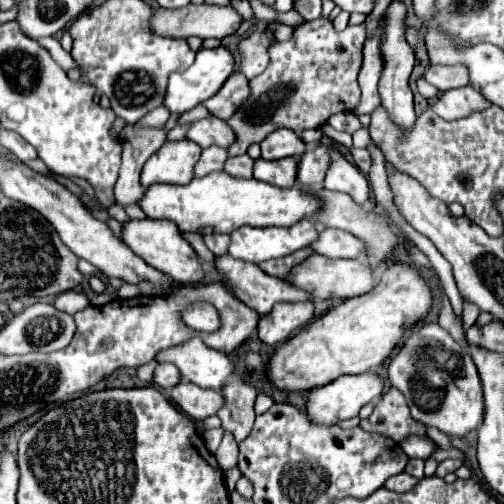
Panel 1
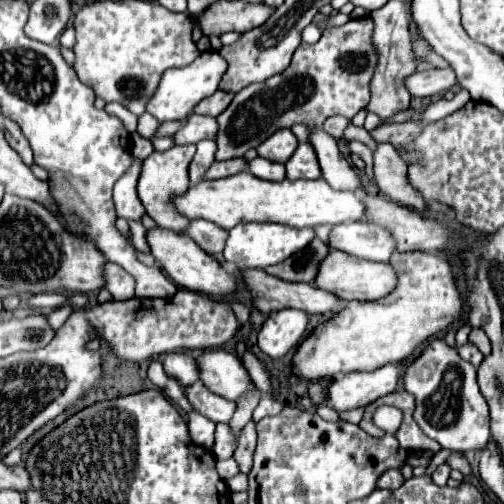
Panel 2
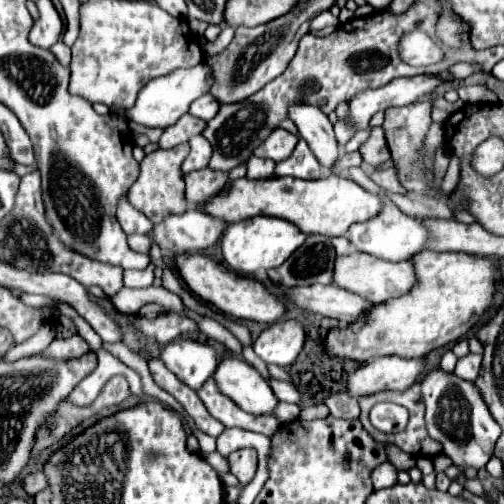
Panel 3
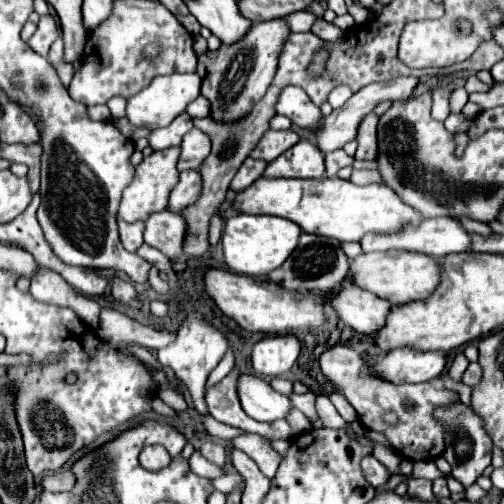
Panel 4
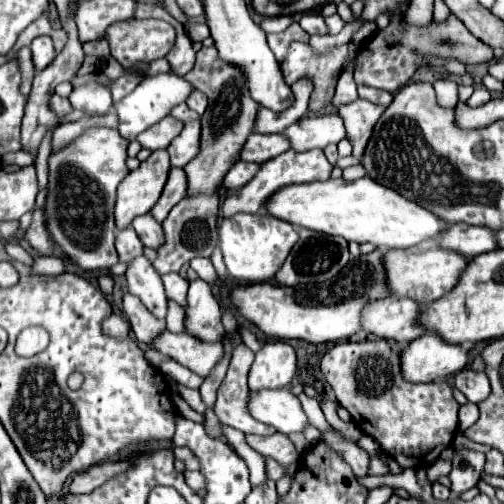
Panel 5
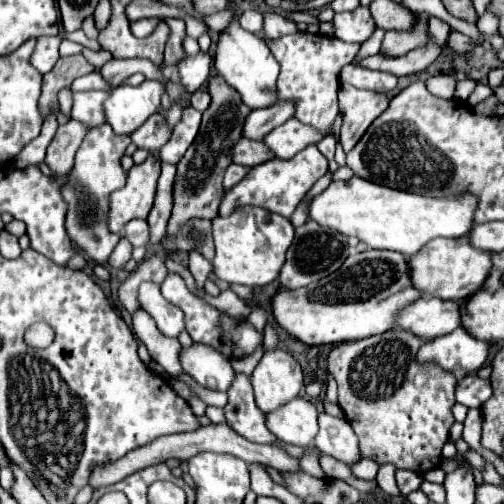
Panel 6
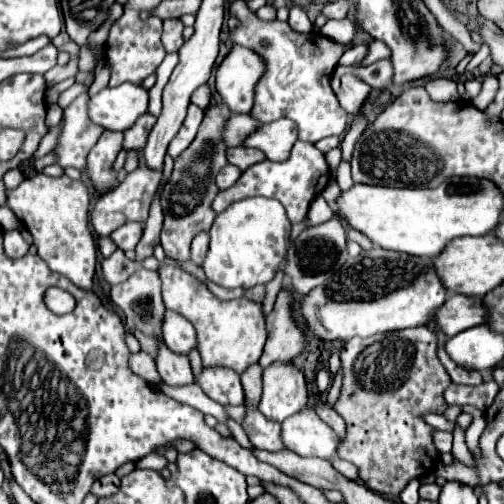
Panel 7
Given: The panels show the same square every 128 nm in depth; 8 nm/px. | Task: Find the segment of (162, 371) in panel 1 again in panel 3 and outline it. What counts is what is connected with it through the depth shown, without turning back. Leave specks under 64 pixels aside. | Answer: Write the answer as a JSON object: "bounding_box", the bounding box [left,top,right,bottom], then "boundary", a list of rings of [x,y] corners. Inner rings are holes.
{"bounding_box":[160,336,218,390],"boundary":[[[180,336],[172,344],[166,344],[160,358],[164,360],[166,368],[176,374],[178,380],[194,390],[198,390],[204,380],[212,376],[218,364],[216,350],[212,346],[194,342],[186,336]]]}

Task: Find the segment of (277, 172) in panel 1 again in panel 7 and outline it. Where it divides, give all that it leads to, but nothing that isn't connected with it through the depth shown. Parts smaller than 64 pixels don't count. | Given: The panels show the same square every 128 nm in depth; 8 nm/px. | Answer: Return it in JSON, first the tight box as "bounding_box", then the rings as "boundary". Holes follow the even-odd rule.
{"bounding_box":[216,164,242,190],"boundary":[[[232,164],[224,166],[224,168],[218,172],[218,176],[216,176],[218,188],[220,188],[220,190],[230,188],[230,186],[240,178],[240,176],[242,176],[242,170],[240,170],[240,168],[236,168],[236,166],[232,166]]]}

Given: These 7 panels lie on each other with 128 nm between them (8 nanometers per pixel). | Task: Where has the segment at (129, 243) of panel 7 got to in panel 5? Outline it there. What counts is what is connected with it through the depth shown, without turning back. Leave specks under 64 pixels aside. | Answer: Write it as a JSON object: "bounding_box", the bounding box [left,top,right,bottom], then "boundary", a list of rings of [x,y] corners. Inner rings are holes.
{"bounding_box":[132,214,164,248],"boundary":[[[152,214],[138,216],[132,222],[132,228],[138,232],[138,236],[140,236],[140,240],[142,240],[144,246],[148,246],[148,248],[160,248],[164,244],[162,224]]]}

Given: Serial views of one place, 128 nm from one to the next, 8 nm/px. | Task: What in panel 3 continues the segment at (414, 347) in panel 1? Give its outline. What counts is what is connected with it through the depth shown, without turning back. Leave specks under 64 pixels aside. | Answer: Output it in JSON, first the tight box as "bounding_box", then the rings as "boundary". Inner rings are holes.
{"bounding_box":[420,368,500,470],"boundary":[[[432,368],[420,380],[420,392],[426,404],[426,430],[434,440],[442,444],[444,454],[452,458],[460,470],[464,470],[466,466],[472,466],[476,470],[484,468],[492,458],[492,448],[500,436],[500,426],[488,412],[476,384],[448,374],[442,368]]]}

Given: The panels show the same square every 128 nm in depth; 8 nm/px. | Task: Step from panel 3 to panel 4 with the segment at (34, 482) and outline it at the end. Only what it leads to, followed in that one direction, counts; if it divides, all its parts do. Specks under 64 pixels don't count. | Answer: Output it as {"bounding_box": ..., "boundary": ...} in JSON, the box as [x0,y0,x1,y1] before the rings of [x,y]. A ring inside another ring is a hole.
{"bounding_box":[40,468,74,492],"boundary":[[[62,468],[54,474],[48,474],[40,482],[42,490],[48,490],[48,492],[64,492],[64,490],[70,490],[72,484],[74,484],[74,476],[68,468]]]}

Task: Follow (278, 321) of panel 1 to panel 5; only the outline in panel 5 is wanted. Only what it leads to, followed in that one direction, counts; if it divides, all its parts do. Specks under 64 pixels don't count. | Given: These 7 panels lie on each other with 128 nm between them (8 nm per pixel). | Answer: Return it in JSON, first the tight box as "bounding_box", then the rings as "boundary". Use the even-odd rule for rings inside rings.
{"bounding_box":[250,342,296,390],"boundary":[[[266,342],[250,368],[250,390],[288,388],[296,374],[296,352],[288,342]]]}

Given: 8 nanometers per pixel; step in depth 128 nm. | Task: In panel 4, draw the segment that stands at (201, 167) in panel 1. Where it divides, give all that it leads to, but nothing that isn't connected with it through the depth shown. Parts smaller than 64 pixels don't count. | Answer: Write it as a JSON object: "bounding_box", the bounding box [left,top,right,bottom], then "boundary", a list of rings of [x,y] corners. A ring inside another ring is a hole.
{"bounding_box":[178,128,210,170],"boundary":[[[192,128],[184,140],[182,140],[182,154],[178,160],[178,170],[190,170],[190,168],[200,168],[200,164],[204,162],[204,158],[210,154],[210,140],[204,132],[200,132],[198,128]]]}

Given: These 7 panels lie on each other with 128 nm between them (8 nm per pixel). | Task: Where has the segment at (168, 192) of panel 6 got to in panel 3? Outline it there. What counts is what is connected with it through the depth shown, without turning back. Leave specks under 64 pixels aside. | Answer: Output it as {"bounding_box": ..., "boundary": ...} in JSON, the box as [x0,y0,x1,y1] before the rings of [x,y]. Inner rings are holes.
{"bounding_box":[184,168,230,206],"boundary":[[[202,168],[196,172],[190,172],[184,176],[186,180],[186,200],[194,206],[202,206],[208,198],[212,198],[216,194],[216,190],[220,192],[220,188],[224,188],[226,180],[228,180],[230,172],[216,172],[212,168]]]}

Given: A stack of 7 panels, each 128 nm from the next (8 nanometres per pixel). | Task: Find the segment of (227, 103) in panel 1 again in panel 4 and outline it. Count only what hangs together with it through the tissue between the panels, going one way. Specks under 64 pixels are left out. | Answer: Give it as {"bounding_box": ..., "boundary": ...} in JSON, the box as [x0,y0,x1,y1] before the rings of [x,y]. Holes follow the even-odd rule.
{"bounding_box":[186,96,210,118],"boundary":[[[198,96],[192,104],[188,104],[186,112],[192,118],[206,118],[206,116],[210,116],[210,104],[208,104],[208,100],[204,100],[204,96]]]}

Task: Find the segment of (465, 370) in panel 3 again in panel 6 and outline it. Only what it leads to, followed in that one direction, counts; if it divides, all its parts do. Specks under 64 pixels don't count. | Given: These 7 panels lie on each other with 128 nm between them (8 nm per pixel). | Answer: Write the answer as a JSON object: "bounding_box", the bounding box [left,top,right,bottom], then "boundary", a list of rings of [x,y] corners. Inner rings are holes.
{"bounding_box":[456,374,492,408],"boundary":[[[466,374],[458,380],[456,386],[456,402],[468,408],[480,408],[492,396],[490,380],[482,380],[476,374]]]}

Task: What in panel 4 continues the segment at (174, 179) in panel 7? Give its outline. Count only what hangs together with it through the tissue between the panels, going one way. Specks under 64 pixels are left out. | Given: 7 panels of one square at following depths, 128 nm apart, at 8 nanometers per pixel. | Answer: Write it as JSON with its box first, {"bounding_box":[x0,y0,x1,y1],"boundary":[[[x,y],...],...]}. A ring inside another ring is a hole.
{"bounding_box":[196,20,290,122],"boundary":[[[268,20],[254,22],[246,36],[234,44],[222,46],[214,52],[204,52],[198,56],[196,72],[202,78],[202,96],[206,96],[212,104],[212,118],[218,122],[240,120],[252,110],[252,104],[264,96],[268,90],[276,70],[278,58],[284,50],[284,42],[290,34],[290,26],[286,20]]]}

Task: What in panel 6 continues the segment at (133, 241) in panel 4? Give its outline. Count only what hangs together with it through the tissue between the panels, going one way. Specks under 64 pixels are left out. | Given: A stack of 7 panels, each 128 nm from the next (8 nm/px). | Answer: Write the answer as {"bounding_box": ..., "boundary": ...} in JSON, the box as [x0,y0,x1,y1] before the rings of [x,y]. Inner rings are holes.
{"bounding_box":[108,236,134,270],"boundary":[[[122,236],[120,242],[118,242],[118,246],[114,248],[110,260],[108,260],[108,266],[114,268],[114,270],[120,270],[120,266],[126,264],[132,258],[132,250],[134,250],[134,246],[128,242],[128,238]]]}

